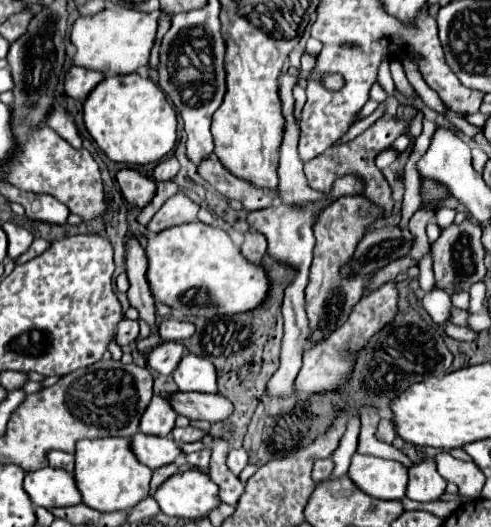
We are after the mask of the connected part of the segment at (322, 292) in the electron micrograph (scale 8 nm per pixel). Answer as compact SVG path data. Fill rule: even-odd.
M342 196L342 200L334 200L334 204L326 204L314 222L314 262L310 268L310 284L306 288L306 312L312 328L312 344L326 338L334 328L346 322L352 306L362 298L364 282L360 276L342 278L340 266L350 262L358 240L364 236L366 226L380 216L382 210L374 208L370 202L360 196Z

